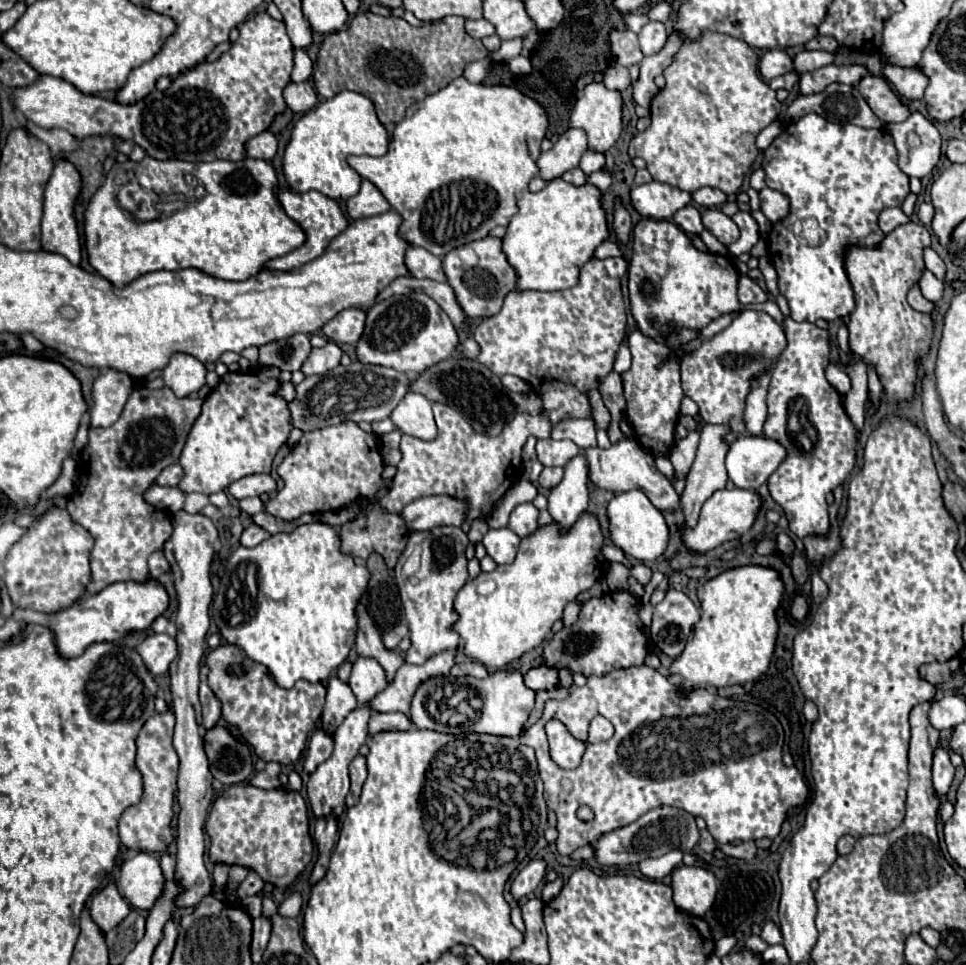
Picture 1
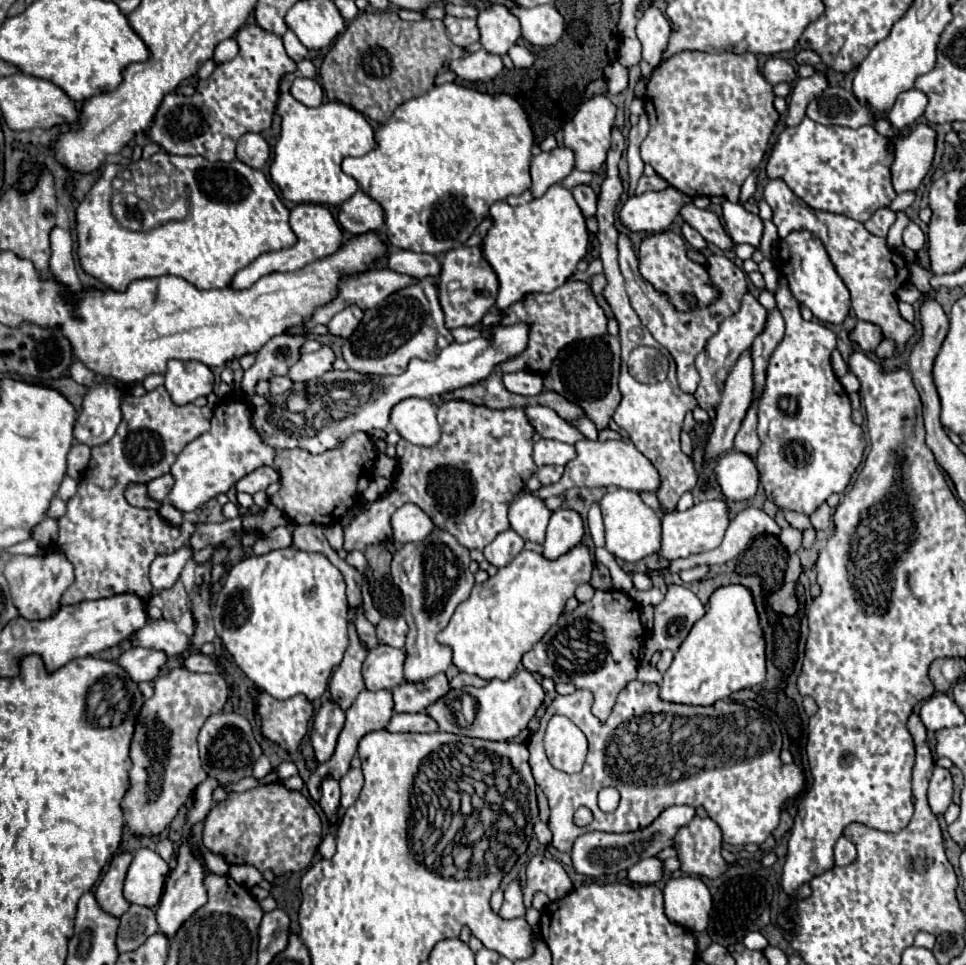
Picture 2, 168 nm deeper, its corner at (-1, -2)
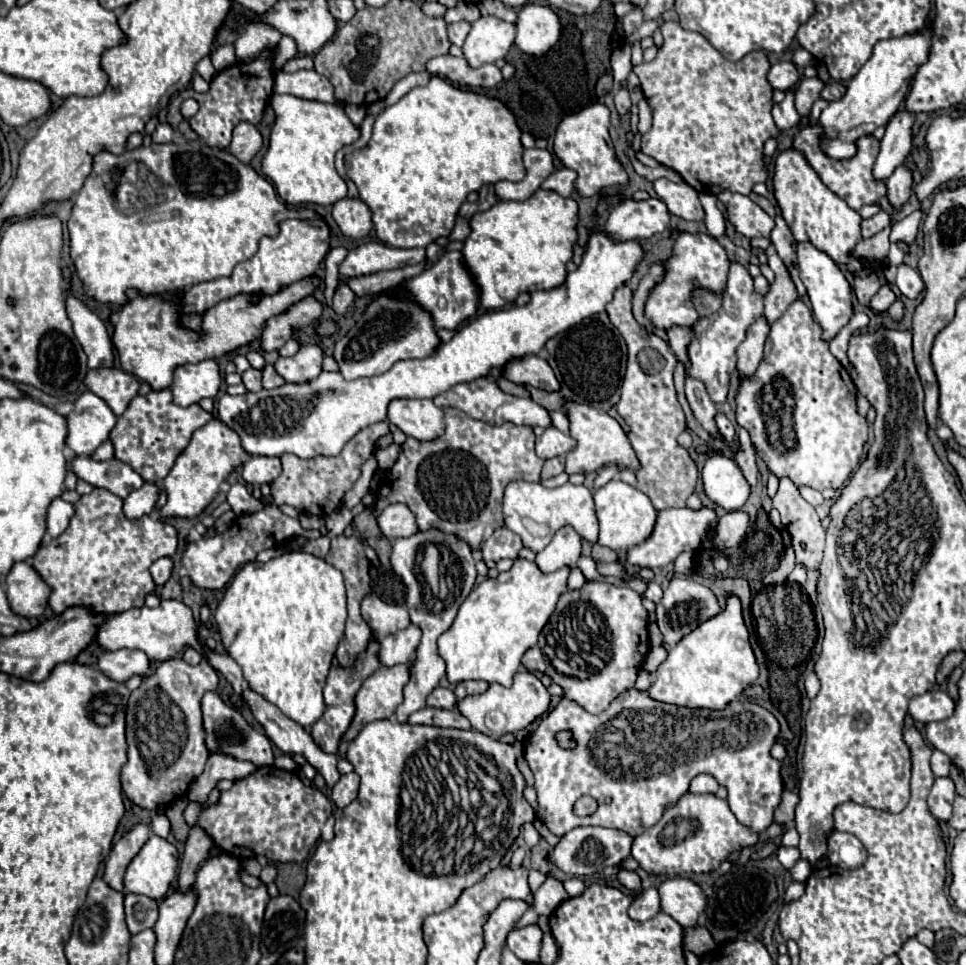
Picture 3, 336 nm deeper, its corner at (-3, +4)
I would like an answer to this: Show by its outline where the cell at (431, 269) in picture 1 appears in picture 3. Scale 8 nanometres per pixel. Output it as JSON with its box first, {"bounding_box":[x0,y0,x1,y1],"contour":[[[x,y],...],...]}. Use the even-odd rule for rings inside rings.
{"bounding_box":[338,243,426,277],"contour":[[[364,243],[356,249],[352,249],[346,259],[340,263],[338,271],[340,277],[358,277],[358,275],[370,275],[378,271],[398,269],[406,265],[416,265],[424,261],[426,249],[396,249],[382,243]]]}

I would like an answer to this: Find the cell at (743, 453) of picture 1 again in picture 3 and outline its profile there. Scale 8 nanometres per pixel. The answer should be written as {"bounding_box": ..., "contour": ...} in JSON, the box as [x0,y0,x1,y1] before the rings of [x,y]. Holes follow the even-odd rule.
{"bounding_box":[702,453,750,513],"contour":[[[720,453],[712,455],[704,463],[702,483],[706,497],[726,513],[740,511],[750,495],[750,485],[742,477],[734,459]]]}

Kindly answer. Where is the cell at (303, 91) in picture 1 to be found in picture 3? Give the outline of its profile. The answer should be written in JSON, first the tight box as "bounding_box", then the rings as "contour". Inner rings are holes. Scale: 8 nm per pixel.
{"bounding_box":[274,71,336,103],"contour":[[[316,71],[276,73],[274,93],[288,93],[300,99],[310,99],[310,101],[320,101],[320,103],[336,103],[332,83],[326,77],[318,75]]]}

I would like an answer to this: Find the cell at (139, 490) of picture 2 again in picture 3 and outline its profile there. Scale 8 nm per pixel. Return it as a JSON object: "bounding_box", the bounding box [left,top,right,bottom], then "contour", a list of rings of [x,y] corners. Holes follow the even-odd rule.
{"bounding_box":[68,457,144,497],"contour":[[[70,457],[68,467],[76,473],[78,479],[108,489],[110,493],[118,497],[126,497],[130,491],[140,489],[144,485],[144,479],[126,463],[118,461],[116,457],[108,461],[94,461],[92,457]]]}

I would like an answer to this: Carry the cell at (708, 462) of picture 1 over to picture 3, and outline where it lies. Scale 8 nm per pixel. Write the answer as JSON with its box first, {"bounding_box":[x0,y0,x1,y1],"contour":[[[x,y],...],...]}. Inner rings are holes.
{"bounding_box":[738,315,770,377],"contour":[[[760,315],[746,331],[746,339],[738,345],[738,371],[742,377],[752,375],[758,363],[762,361],[762,349],[764,349],[768,331],[770,331],[770,325],[766,317]]]}

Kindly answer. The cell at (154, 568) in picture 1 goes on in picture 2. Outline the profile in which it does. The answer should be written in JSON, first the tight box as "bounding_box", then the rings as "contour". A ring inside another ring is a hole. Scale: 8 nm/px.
{"bounding_box":[150,545,192,591],"contour":[[[186,545],[182,547],[180,551],[172,553],[172,555],[158,555],[152,565],[150,565],[150,581],[152,581],[152,587],[156,591],[162,591],[162,589],[168,589],[172,587],[178,577],[180,577],[180,571],[184,567],[184,563],[192,557],[192,549]]]}

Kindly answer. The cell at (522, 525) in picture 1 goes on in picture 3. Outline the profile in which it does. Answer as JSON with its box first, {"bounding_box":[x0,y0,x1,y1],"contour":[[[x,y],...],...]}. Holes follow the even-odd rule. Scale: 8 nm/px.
{"bounding_box":[502,481,598,553],"contour":[[[510,481],[510,485],[504,489],[502,515],[504,527],[514,531],[522,539],[522,545],[534,553],[542,551],[552,541],[554,533],[562,527],[574,527],[574,531],[590,543],[598,541],[598,519],[594,515],[592,491],[584,485],[566,483],[562,487],[548,489],[542,483]]]}

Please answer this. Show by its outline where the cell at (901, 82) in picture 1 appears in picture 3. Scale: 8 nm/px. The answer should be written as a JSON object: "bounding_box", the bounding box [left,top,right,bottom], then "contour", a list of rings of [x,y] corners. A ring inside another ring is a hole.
{"bounding_box":[872,111,912,181],"contour":[[[898,111],[886,125],[886,135],[880,143],[880,155],[876,157],[876,165],[872,169],[872,177],[876,181],[886,181],[894,169],[906,161],[906,155],[912,147],[912,123],[912,113]]]}

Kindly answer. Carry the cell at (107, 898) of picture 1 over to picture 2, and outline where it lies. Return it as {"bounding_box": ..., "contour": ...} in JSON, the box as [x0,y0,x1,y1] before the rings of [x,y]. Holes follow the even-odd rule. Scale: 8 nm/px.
{"bounding_box":[94,853,132,917],"contour":[[[130,853],[116,855],[110,863],[108,873],[102,877],[102,881],[100,881],[100,885],[96,887],[96,893],[94,893],[102,911],[106,911],[114,917],[124,915],[124,911],[128,911],[128,907],[130,907],[130,903],[122,895],[122,883],[124,883],[126,871],[130,867],[130,861],[132,861]]]}

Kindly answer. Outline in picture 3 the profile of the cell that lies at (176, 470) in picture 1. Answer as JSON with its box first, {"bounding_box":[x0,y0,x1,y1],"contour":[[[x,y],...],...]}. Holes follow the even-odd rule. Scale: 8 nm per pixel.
{"bounding_box":[122,483,160,519],"contour":[[[144,483],[140,489],[136,489],[124,499],[124,507],[122,507],[124,515],[128,519],[140,519],[144,515],[150,515],[158,501],[158,493],[160,493],[158,485]]]}

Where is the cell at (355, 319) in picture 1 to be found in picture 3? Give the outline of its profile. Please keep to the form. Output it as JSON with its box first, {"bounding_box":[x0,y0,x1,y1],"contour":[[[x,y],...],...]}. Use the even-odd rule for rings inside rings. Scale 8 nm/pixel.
{"bounding_box":[332,279,356,315],"contour":[[[338,279],[338,287],[336,287],[334,299],[332,299],[332,309],[334,309],[334,313],[336,313],[336,315],[346,315],[346,313],[350,311],[352,303],[354,303],[354,297],[356,297],[356,295],[350,291],[350,287],[348,287],[342,279]]]}

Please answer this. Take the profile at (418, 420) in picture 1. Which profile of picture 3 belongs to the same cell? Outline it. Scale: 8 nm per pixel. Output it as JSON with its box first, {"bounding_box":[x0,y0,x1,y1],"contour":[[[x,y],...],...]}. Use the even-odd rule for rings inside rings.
{"bounding_box":[388,399,444,441],"contour":[[[394,399],[388,405],[388,419],[418,441],[432,441],[444,433],[444,413],[432,399]]]}

